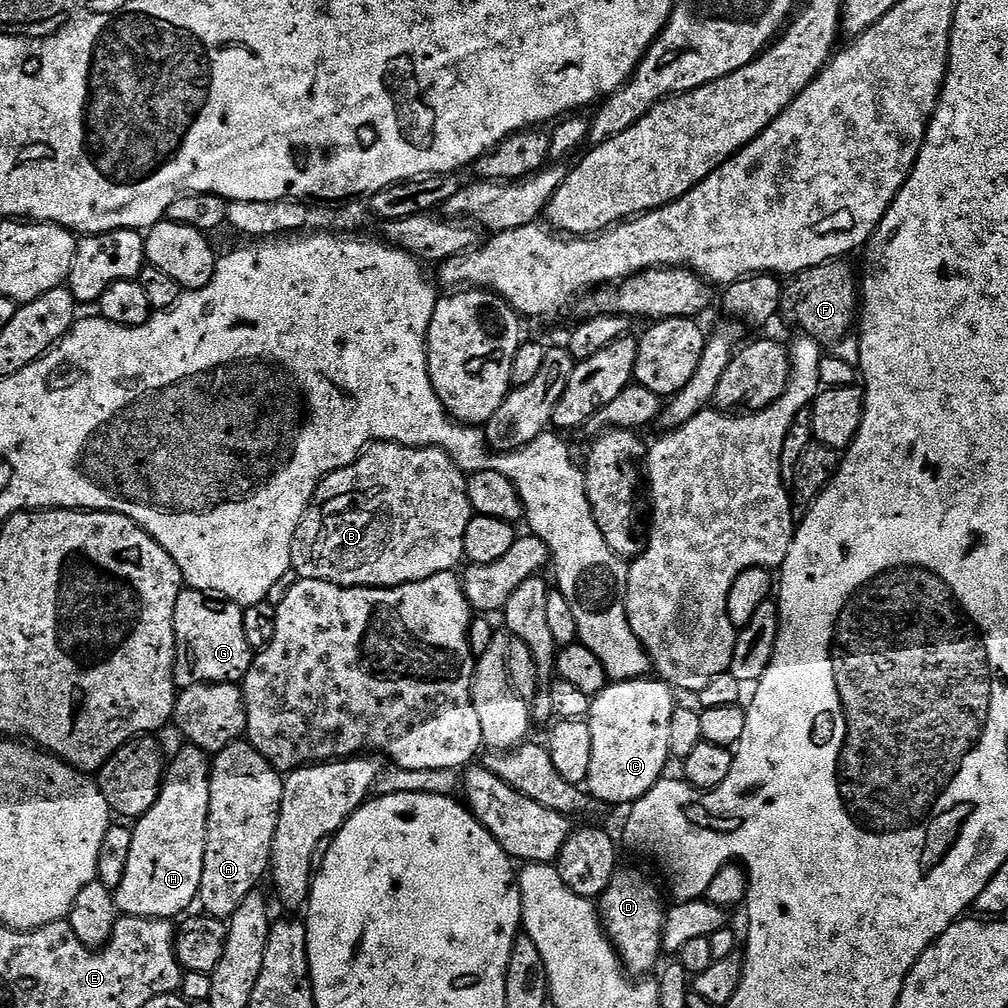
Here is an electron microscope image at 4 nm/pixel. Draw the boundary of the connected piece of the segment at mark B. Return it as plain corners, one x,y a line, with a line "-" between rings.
383,442
369,444
353,464
331,472
316,487
312,503
305,510
292,543
292,572
302,580
321,580
341,584
343,588
397,588
403,584
413,584
434,574
459,569
459,564
464,560
466,526
470,526
473,515
472,503
468,497
468,476
461,472
458,465
441,448
407,448
401,444

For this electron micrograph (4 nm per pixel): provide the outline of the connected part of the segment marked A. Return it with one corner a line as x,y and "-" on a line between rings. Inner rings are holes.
247,742
215,753
211,766
210,814
198,904
207,915
227,922
242,906
242,898
261,887
260,879
269,871
284,781
271,762

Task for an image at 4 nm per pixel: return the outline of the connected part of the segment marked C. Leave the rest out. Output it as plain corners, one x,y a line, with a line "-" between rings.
659,678
643,680
618,680
592,697
592,709
588,711
590,726
590,774
586,791
601,805
624,804
631,806
642,799
665,775
664,767
670,761
670,718
674,711
673,689

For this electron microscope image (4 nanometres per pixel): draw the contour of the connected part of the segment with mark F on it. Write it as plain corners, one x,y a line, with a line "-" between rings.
843,259
820,264
816,268
807,268
795,278
787,281
782,292
782,304
792,315
794,323
800,327
803,335
819,340
821,345
835,346
840,339
853,331
858,320
860,289
858,276

